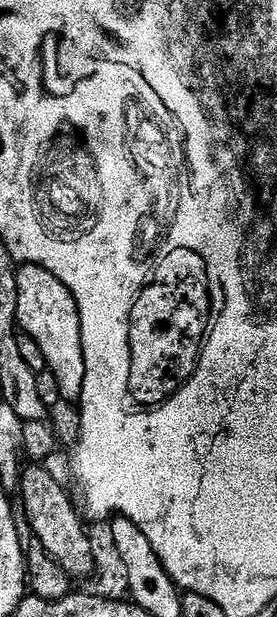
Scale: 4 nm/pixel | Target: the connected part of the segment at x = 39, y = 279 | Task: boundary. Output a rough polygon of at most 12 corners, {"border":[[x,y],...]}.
{"border":[[19,266],[19,328],[65,402],[86,379],[74,295],[46,267]]}

